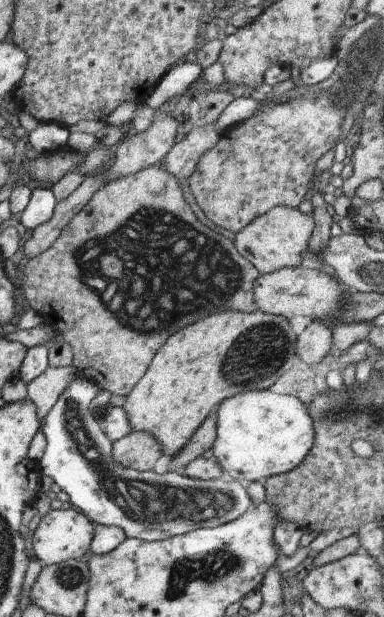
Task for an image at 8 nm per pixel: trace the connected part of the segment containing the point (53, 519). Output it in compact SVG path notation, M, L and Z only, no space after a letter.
M66 506L50 511L42 519L34 535L34 549L38 558L50 565L80 560L93 549L96 534L97 524L88 515Z

